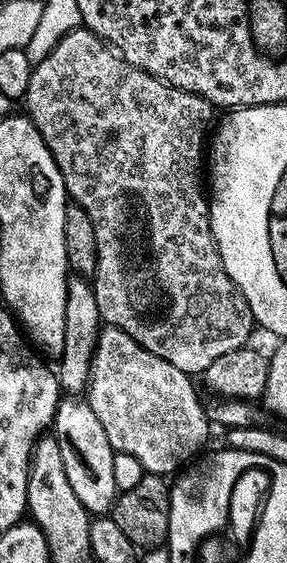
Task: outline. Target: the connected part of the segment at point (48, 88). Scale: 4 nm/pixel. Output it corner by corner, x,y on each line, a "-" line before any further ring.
84,26
71,30
47,54
44,62
34,67
31,83
27,86
27,94
23,101
24,111
29,121
43,134
43,142
47,142
47,150
51,150
51,158
55,158
55,166
65,179
65,191
72,203
82,207
87,212
95,228
97,243
97,270
91,277
95,301
98,302
102,321
111,327
123,330
129,334
144,350
158,355
166,362
171,362
179,370
188,374
204,374
207,366
227,354
230,350
239,350
250,343
249,335
255,329
253,311
245,301
244,294
233,285
233,279
221,261
217,243
209,221
210,197
201,189
201,151
207,148
207,133
214,123
215,109
201,96
191,94
187,90
179,90
175,86
163,83
159,78
131,66
122,56
117,55
105,41
100,40
90,28

